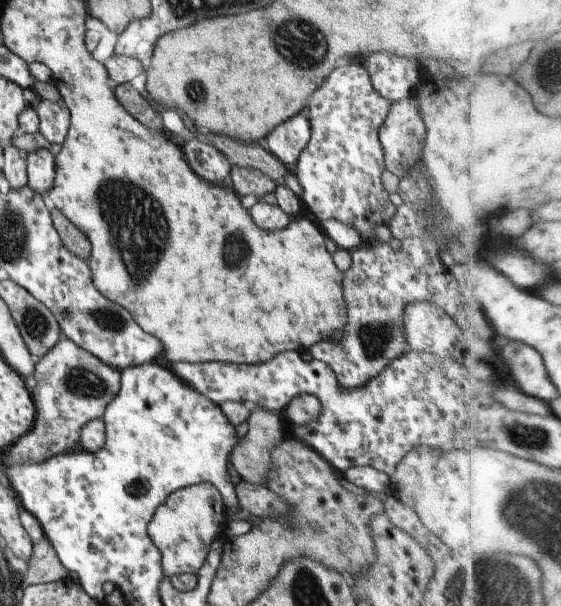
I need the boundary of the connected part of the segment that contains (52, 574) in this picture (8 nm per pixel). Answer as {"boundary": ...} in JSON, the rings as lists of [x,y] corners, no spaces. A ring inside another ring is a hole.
{"boundary":[[[46,536],[33,544],[32,547],[28,568],[24,574],[24,582],[27,586],[57,582],[68,578],[71,572],[63,566],[53,545]]]}

